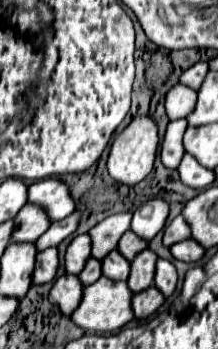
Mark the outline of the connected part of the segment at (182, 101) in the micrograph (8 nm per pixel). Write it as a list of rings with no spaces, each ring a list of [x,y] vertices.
[[[173,85],[165,95],[165,111],[169,119],[183,119],[187,117],[197,101],[197,91],[185,85]]]

